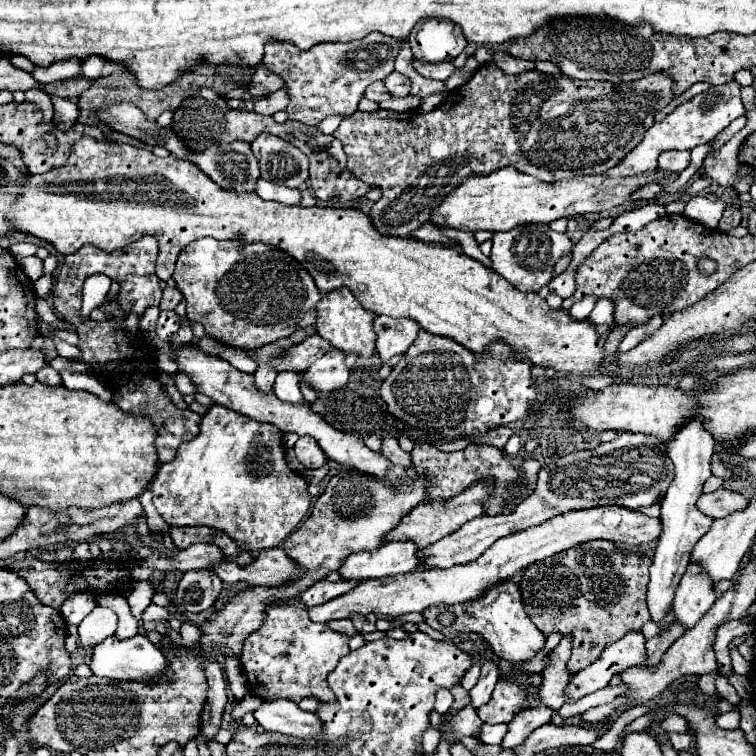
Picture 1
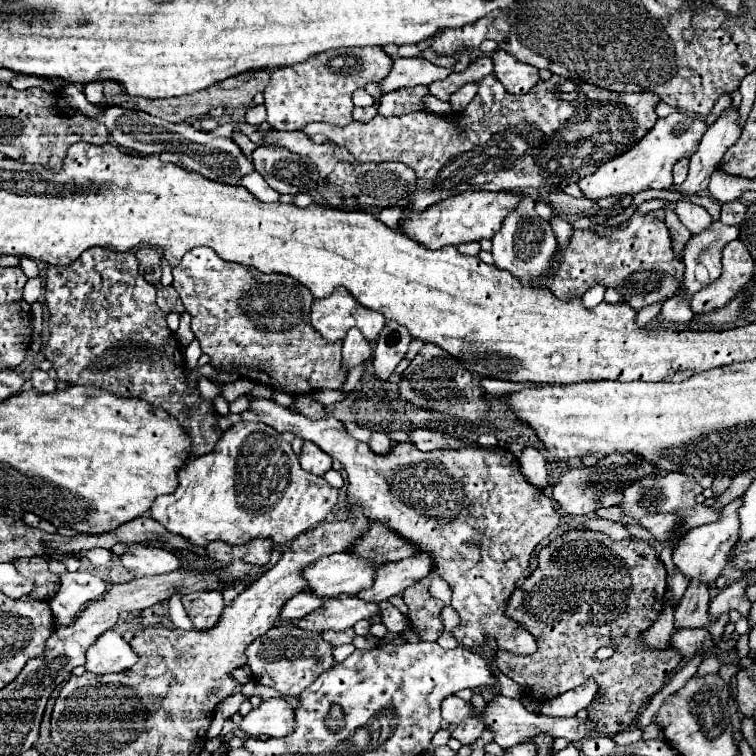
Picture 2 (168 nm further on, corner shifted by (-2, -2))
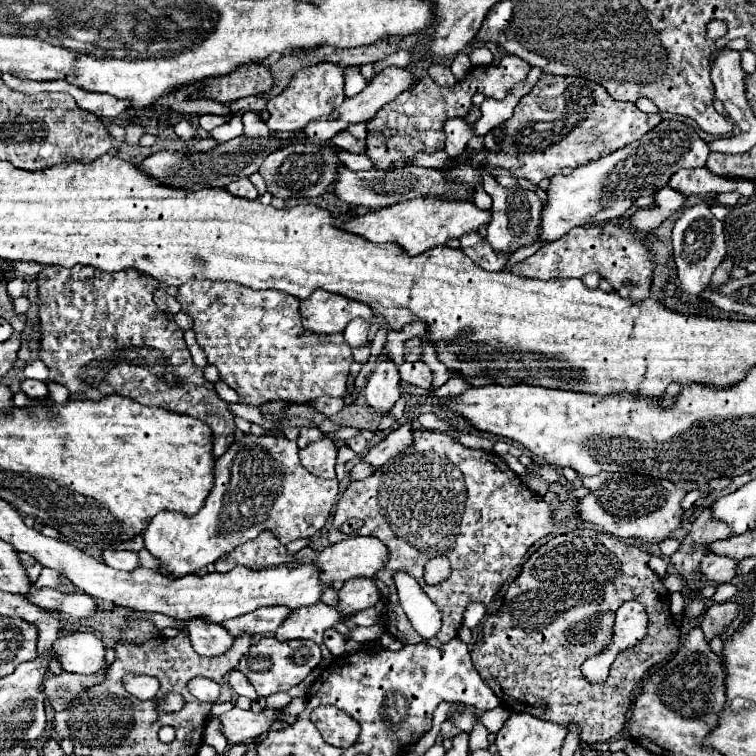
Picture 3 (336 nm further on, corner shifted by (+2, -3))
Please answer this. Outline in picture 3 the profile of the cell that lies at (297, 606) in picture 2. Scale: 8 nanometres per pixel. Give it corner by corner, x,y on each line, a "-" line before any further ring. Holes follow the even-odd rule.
269,605
265,609
255,609
253,613
245,613
241,617
229,619
223,623
223,627
235,637
243,631
247,633
261,633
261,635
273,635
279,625
289,617
291,609
285,605

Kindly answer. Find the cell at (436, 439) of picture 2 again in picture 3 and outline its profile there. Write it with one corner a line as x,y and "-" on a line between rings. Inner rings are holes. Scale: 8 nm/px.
405,423
403,427
399,427
397,431
389,431
375,447
371,447
365,453
365,461
369,461
373,467
381,467
385,465
389,459
393,459
395,455
411,449
413,445
413,435
411,435
411,425

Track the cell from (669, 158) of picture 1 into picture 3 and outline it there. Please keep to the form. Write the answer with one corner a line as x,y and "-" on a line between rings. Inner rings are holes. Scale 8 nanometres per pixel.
707,167
701,169
681,169
673,173
669,179
669,187
681,191
683,195
699,195
699,193
733,193
739,191
741,197
751,197
755,193
753,181
745,179
721,179
709,173

